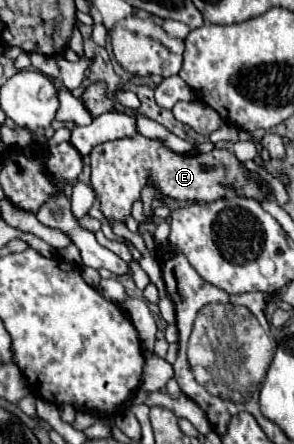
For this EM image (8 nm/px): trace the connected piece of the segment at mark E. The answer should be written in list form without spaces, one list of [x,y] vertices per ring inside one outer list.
[[[136,135],[134,139],[116,139],[102,145],[96,145],[90,153],[90,167],[92,167],[92,187],[98,193],[100,211],[112,221],[126,221],[130,215],[132,203],[140,197],[140,191],[150,175],[156,181],[156,187],[164,197],[174,197],[182,201],[216,201],[232,189],[238,195],[260,199],[272,199],[272,195],[264,193],[258,183],[248,179],[248,171],[240,165],[240,161],[228,153],[226,149],[214,149],[212,153],[200,153],[196,157],[184,157],[172,153],[160,141],[146,139]]]

